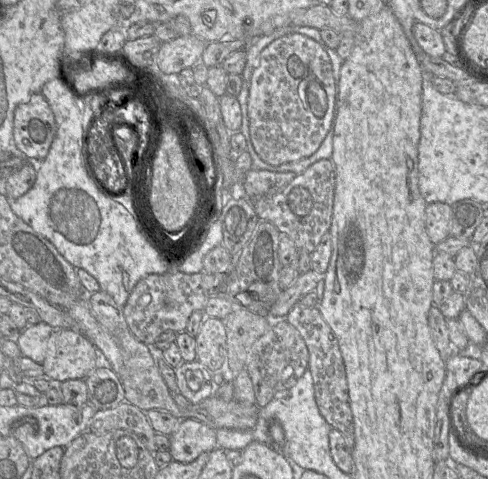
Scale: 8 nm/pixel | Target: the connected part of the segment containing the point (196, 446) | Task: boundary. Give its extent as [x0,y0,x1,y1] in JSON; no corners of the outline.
[167,419,218,463]

